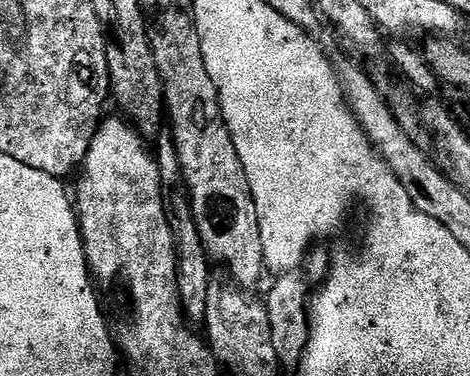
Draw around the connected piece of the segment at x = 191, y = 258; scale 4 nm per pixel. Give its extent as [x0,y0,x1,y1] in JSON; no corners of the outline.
[156,135,212,323]

